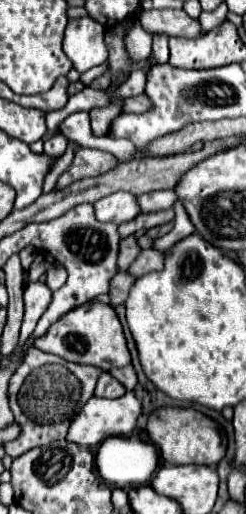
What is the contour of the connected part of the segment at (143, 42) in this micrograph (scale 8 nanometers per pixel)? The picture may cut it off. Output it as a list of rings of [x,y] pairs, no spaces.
[[[136,21],[132,31],[128,33],[126,49],[128,49],[130,59],[134,59],[134,61],[148,59],[148,55],[152,53],[152,35],[150,35],[150,31],[144,31],[140,21]]]

